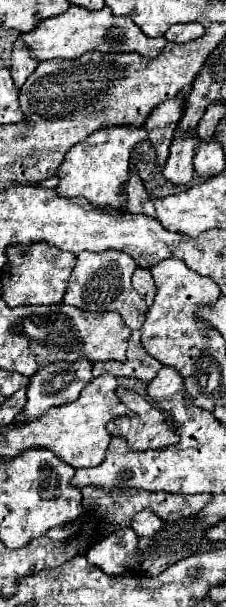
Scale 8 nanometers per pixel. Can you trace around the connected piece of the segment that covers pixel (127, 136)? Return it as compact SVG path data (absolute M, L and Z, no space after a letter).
M106 126L98 132L90 134L84 142L76 144L68 154L64 164L58 168L60 186L56 192L64 198L86 198L96 206L114 206L114 210L122 212L124 194L122 186L128 176L128 164L130 164L130 152L138 142L148 140L148 132L144 126Z

